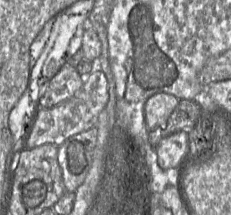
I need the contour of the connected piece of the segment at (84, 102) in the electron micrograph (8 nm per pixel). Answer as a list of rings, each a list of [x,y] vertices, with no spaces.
[[[95,69],[84,77],[82,87],[68,100],[50,107],[41,108],[37,113],[32,130],[26,139],[26,148],[45,144],[60,145],[66,139],[97,126],[100,114],[109,101],[109,84],[106,75]]]

